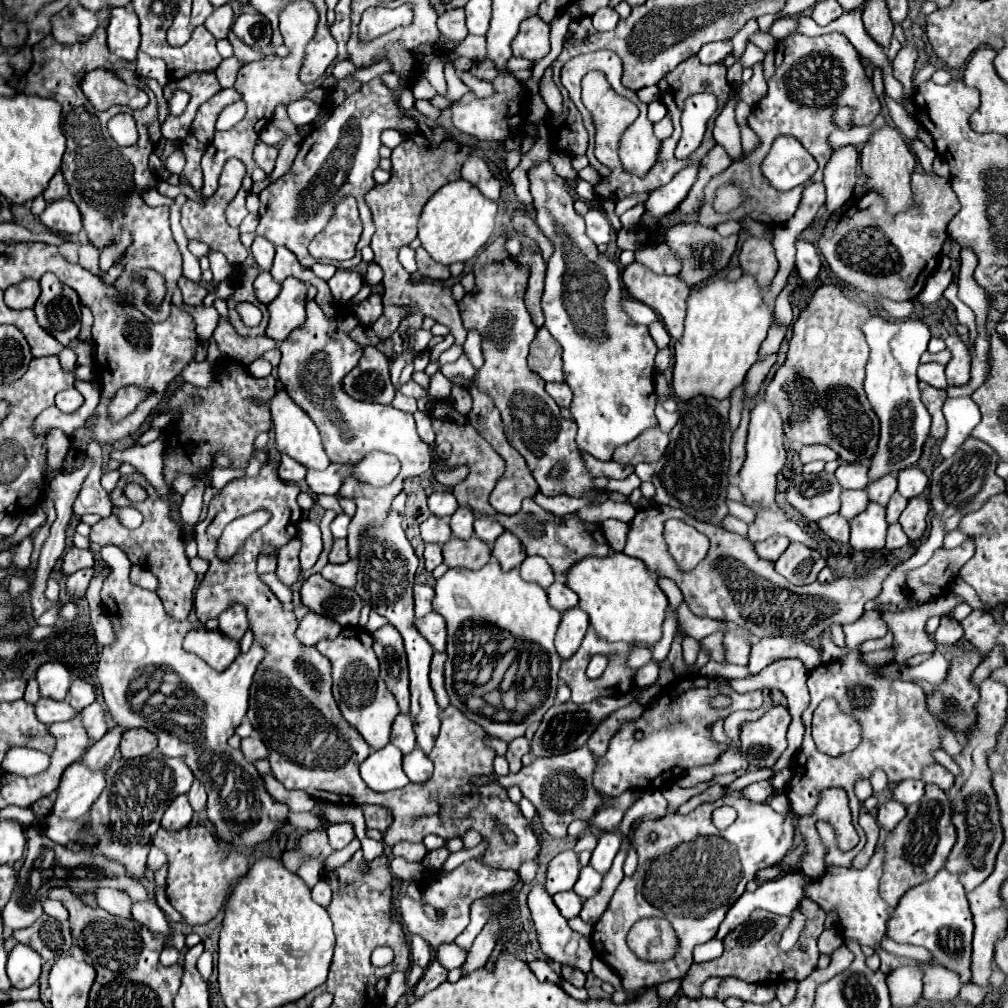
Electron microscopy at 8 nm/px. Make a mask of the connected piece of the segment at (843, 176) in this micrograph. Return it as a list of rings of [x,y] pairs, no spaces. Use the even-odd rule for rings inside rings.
[[[844,145],[836,149],[824,167],[828,213],[832,213],[834,209],[852,199],[854,185],[858,179],[856,173],[858,173],[858,149],[854,145]]]

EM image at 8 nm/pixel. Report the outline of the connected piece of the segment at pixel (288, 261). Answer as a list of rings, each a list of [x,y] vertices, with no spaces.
[[[276,247],[276,257],[274,257],[274,265],[272,265],[272,277],[282,283],[286,277],[296,277],[302,283],[310,283],[316,285],[318,277],[312,273],[312,269],[306,269],[298,263],[296,255],[292,251],[288,251],[286,247]]]

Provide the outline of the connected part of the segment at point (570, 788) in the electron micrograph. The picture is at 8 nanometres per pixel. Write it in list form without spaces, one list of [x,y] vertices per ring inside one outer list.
[[[588,747],[574,749],[564,755],[536,757],[532,765],[522,767],[518,773],[508,773],[506,777],[492,775],[488,781],[496,781],[502,787],[518,785],[522,795],[532,801],[538,811],[540,823],[550,837],[568,837],[568,825],[574,819],[590,819],[604,805],[604,797],[592,785],[592,773],[596,769],[596,757]]]

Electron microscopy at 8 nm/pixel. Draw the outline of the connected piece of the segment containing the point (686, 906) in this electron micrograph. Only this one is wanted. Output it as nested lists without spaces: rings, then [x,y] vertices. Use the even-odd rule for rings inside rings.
[[[728,797],[714,803],[702,803],[688,815],[666,815],[662,819],[640,821],[632,831],[638,869],[632,877],[622,879],[608,909],[594,925],[590,939],[596,957],[620,975],[626,991],[682,979],[692,965],[692,949],[716,935],[726,911],[744,893],[746,883],[754,879],[756,871],[776,865],[792,849],[796,817],[792,809],[776,813],[768,803]],[[722,805],[738,809],[736,821],[724,831],[716,829],[712,823],[712,811]],[[650,831],[658,833],[656,843],[648,843]],[[642,917],[664,917],[676,929],[680,951],[668,963],[646,963],[626,947],[626,933]]]

